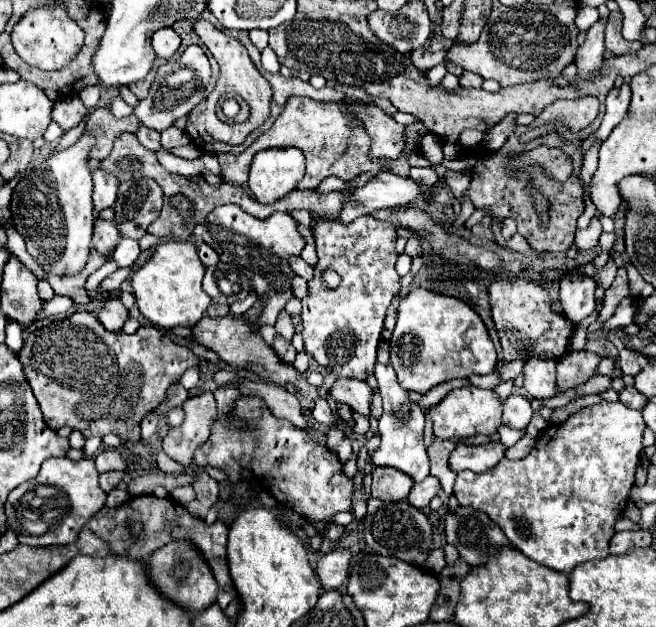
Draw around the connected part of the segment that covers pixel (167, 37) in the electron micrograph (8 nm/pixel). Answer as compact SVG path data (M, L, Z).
M162 27L152 35L152 47L158 57L170 59L180 47L180 37L172 27Z

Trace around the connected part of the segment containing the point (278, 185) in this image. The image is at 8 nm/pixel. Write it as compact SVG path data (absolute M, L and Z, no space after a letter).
M296 147L264 149L254 155L248 173L248 193L260 203L272 203L296 189L304 175L304 155Z

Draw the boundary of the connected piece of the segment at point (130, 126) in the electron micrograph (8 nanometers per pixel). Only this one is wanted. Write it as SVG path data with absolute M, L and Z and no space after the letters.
M98 107L90 113L88 117L88 125L86 125L86 133L96 133L96 145L90 153L92 159L102 161L110 155L114 139L120 137L124 131L128 133L136 133L136 129L140 127L140 121L136 119L136 115L128 115L122 119L116 119L108 107Z

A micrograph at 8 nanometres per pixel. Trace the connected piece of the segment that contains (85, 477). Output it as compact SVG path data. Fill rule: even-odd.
M68 457L62 459L46 459L38 473L38 479L16 487L8 501L6 501L6 515L8 527L16 531L18 541L24 545L36 547L50 547L50 545L68 545L78 539L78 533L88 523L88 519L102 509L106 503L106 493L98 485L98 471L94 467L94 459L80 459L70 461ZM34 511L42 521L48 523L48 531L42 535L30 535L26 531L26 521Z

